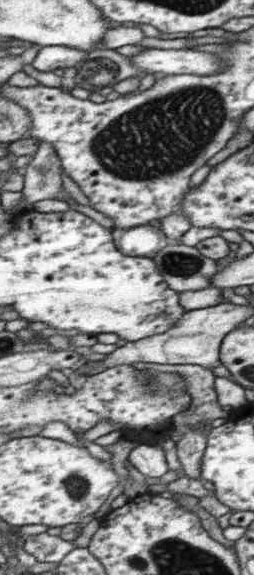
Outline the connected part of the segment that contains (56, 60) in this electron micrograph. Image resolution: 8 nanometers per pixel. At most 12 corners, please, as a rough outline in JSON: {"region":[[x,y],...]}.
{"region":[[64,45],[41,47],[32,61],[36,71],[74,66],[90,51]]}

